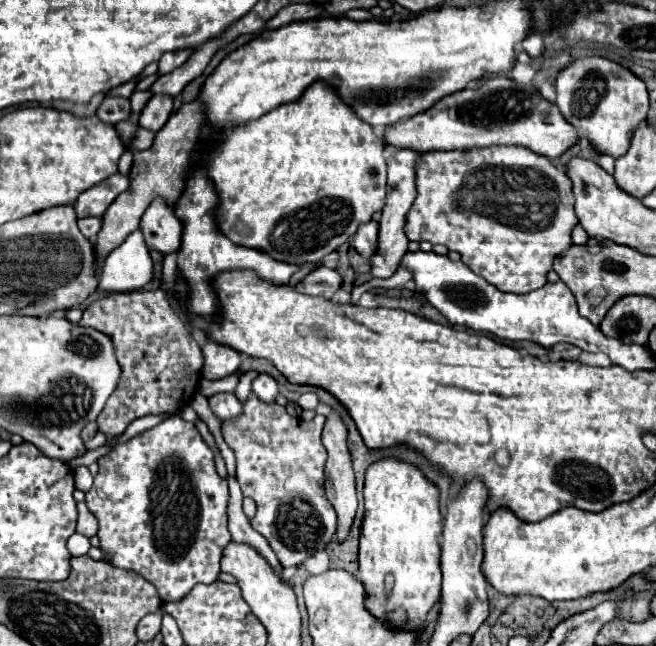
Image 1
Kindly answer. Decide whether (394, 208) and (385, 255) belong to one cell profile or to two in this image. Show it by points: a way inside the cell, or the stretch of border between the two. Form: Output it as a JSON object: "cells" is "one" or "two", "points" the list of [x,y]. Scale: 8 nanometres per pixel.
{"cells":"one","points":[[391,232]]}

